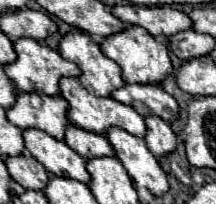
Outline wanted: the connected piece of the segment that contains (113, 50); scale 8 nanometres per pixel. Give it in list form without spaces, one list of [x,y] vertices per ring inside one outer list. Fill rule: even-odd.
[[[129,26],[123,32],[117,32],[113,36],[107,36],[101,44],[101,50],[107,58],[115,60],[123,70],[123,80],[127,84],[161,84],[171,72],[173,64],[169,58],[169,50],[165,44],[157,42],[145,28],[141,26]]]

